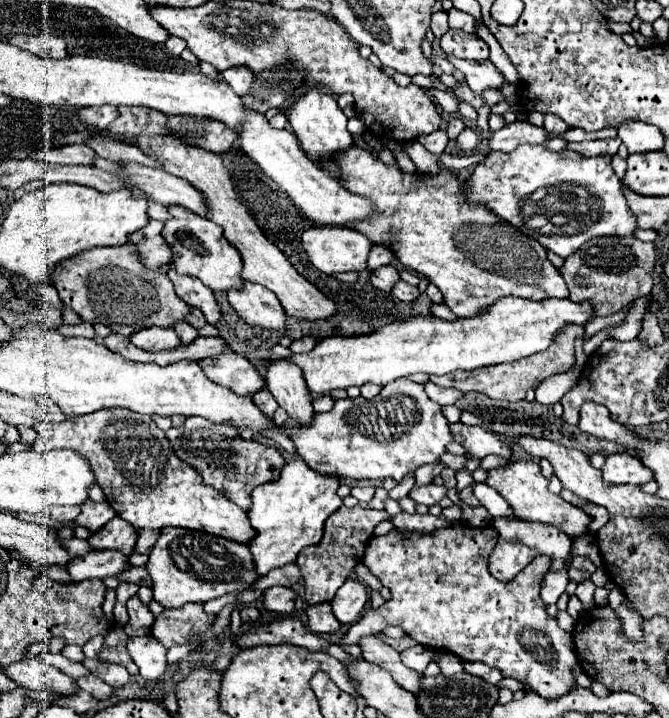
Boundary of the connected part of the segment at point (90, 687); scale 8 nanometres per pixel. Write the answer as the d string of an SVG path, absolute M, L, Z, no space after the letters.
M94 675L84 677L84 679L78 679L78 685L80 685L80 689L88 691L88 693L90 693L92 697L96 697L98 701L108 699L108 697L112 697L112 693L114 693L114 689L112 689L108 683L104 683L102 679L98 679L98 677L94 677Z

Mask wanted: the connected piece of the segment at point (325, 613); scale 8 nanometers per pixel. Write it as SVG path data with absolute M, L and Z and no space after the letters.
M330 603L310 605L306 609L306 615L308 615L308 627L312 633L324 635L324 633L334 633L340 629L340 621L332 615Z

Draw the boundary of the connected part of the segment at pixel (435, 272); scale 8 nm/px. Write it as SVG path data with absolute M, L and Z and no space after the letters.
M354 145L350 147L350 151L346 151L346 155L342 155L342 175L338 175L338 181L348 191L372 199L380 211L378 215L374 215L374 219L354 223L354 229L360 229L366 237L370 237L372 243L388 243L392 231L392 239L396 239L394 251L400 263L404 263L404 267L416 271L418 275L428 277L442 291L444 303L454 315L476 317L498 299L508 295L532 301L542 301L546 297L570 297L568 285L562 279L562 273L546 257L546 249L536 239L530 239L510 223L498 219L496 215L490 215L490 211L486 211L484 207L468 205L458 191L462 183L456 179L454 173L442 169L436 177L422 173L408 175L400 171L398 165L388 167L372 151Z

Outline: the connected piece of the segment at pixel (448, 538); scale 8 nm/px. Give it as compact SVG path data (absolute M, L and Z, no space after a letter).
M454 525L436 529L428 535L406 535L402 537L398 531L390 531L384 537L372 537L366 545L366 553L362 563L368 571L380 579L384 587L392 591L392 599L386 601L380 609L368 609L364 617L350 625L350 629L340 637L338 645L356 645L360 637L380 633L388 625L402 627L412 639L430 649L446 649L460 659L480 661L488 667L498 669L504 677L512 677L524 685L524 689L536 691L544 699L560 699L570 693L576 685L574 665L578 665L574 639L570 633L562 631L554 617L546 615L546 605L540 599L540 583L548 573L550 559L534 559L528 563L514 579L498 581L488 565L490 555L498 543L498 533L494 527L488 529L472 529L468 525Z

